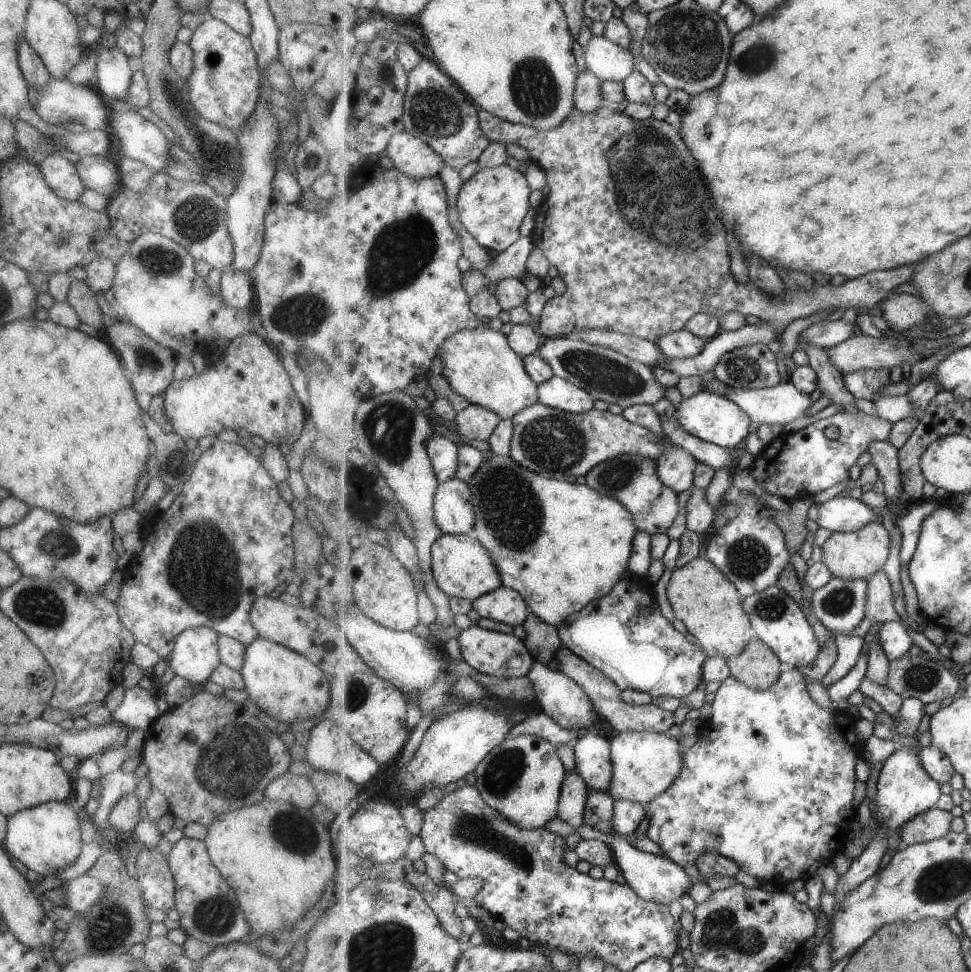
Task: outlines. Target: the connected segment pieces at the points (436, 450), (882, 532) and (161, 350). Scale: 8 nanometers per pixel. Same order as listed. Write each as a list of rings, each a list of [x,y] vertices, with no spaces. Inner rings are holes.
[[[437,434],[428,442],[428,453],[440,484],[456,476],[459,466],[459,449],[460,446],[457,443]]]
[[[880,521],[864,526],[861,530],[850,533],[834,532],[821,546],[823,562],[831,569],[835,577],[854,581],[855,579],[869,579],[877,571],[881,571],[891,550],[889,530]]]
[[[123,317],[107,327],[106,332],[107,340],[111,342],[115,351],[117,350],[133,390],[135,392],[147,392],[151,397],[163,394],[167,385],[177,377],[175,374],[177,358],[175,358],[174,352],[170,348],[151,340],[140,328]]]

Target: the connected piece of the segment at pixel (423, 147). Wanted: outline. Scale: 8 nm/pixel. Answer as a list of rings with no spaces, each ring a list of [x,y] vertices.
[[[406,130],[391,137],[385,154],[402,173],[418,179],[437,176],[447,166],[430,144]]]

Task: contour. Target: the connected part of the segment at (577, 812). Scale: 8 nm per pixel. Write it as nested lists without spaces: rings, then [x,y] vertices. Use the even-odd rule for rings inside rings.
[[[575,770],[568,771],[564,778],[558,816],[573,827],[585,822],[585,809],[589,796],[586,780]]]

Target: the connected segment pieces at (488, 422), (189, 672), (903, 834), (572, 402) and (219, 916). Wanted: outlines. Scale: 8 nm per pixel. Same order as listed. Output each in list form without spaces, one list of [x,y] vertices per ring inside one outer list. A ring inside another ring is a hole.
[[[471,403],[456,415],[455,423],[460,434],[471,440],[487,440],[501,424],[500,414],[487,407]]]
[[[205,627],[182,630],[174,640],[168,667],[194,686],[202,687],[218,667],[218,634]]]
[[[936,806],[918,814],[900,830],[900,838],[906,846],[917,843],[926,843],[941,838],[951,831],[953,814]]]
[[[559,375],[541,383],[538,393],[542,405],[577,414],[589,412],[596,400],[587,389]]]
[[[181,837],[179,841],[172,844],[170,851],[166,854],[166,859],[175,881],[174,909],[178,912],[180,928],[187,937],[193,937],[209,946],[218,947],[247,936],[249,927],[245,922],[235,893],[210,861],[204,841]]]

